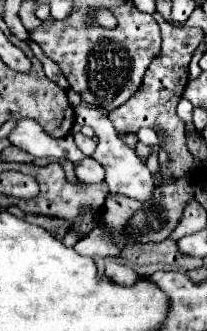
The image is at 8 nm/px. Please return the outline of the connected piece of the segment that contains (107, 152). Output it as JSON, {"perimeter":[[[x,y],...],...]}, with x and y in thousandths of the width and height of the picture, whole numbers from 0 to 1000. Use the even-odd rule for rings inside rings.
{"perimeter":[[[435,314],[367,320],[367,344],[377,344],[377,369],[396,369],[415,381],[444,381],[464,411],[473,411],[473,441],[464,441],[444,477],[502,502],[512,550],[531,562],[531,580],[541,586],[599,586],[599,592],[676,604],[676,610],[725,610],[744,598],[744,580],[754,580],[763,556],[725,532],[725,514],[705,508],[705,495],[647,465],[647,453],[599,423],[570,417],[570,399],[560,399],[551,375],[531,369],[522,344],[502,332],[464,326],[464,320],[435,320]]]}

